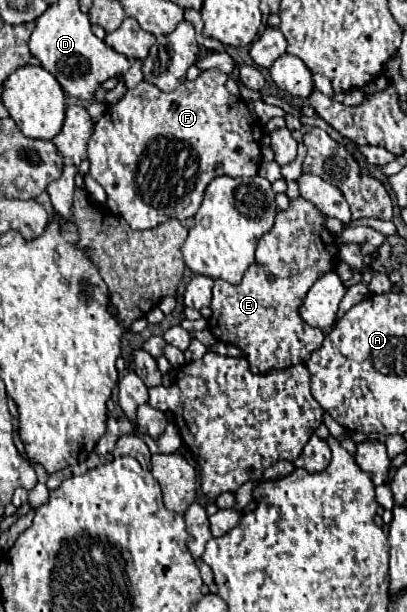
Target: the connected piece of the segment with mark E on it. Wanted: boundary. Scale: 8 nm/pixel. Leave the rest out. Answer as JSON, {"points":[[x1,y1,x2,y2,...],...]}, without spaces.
{"points":[[303,197,289,203,289,209,279,211,275,217,275,227,261,237,257,245,257,261,245,271,243,281,239,285,229,285,221,279,215,279,213,287,213,315,209,319,209,331,223,343,235,343,239,349,243,349,247,361,251,363,251,369,255,373,265,373,267,369,285,369,287,365,301,365,307,363,307,357,319,345,323,343,323,331,309,327,297,313,299,305,303,303,303,297,307,295,307,289,325,273,335,269,337,263,337,241,331,231,323,225,325,215,315,209,309,201]]}

